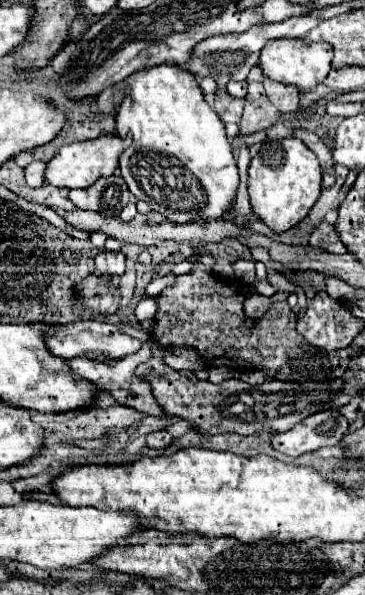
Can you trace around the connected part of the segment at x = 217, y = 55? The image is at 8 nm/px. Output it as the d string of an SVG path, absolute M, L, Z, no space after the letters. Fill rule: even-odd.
M295 16L277 24L259 24L257 28L249 28L249 32L241 34L229 34L229 36L209 36L201 40L191 52L191 58L183 70L191 72L197 78L207 78L211 76L217 82L217 90L225 90L225 86L235 80L235 82L245 82L247 74L253 66L259 64L259 52L269 40L281 40L281 38L303 38L313 26L317 26L319 18L307 18L307 16Z

